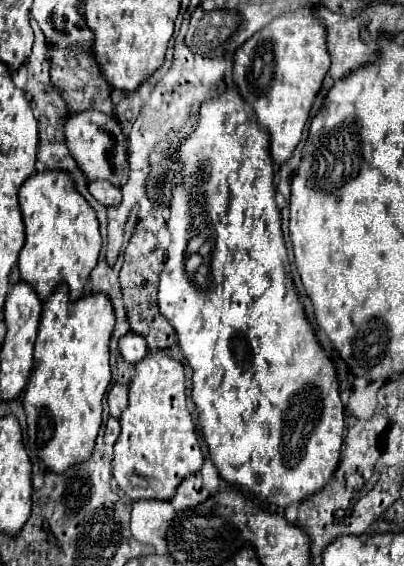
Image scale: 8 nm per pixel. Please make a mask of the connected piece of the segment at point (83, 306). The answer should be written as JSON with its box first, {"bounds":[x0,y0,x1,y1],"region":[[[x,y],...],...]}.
{"bounds":[23,285,115,473],"region":[[[59,285],[55,293],[45,301],[39,333],[35,341],[35,367],[23,391],[23,409],[27,415],[27,435],[29,447],[45,463],[47,471],[63,473],[71,465],[91,459],[95,439],[101,427],[101,403],[111,381],[109,367],[109,339],[115,325],[115,315],[111,301],[105,293],[93,293],[81,297],[79,301],[69,301],[69,291]]]}

